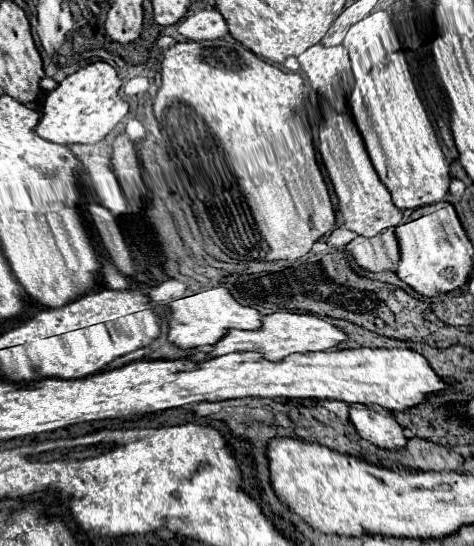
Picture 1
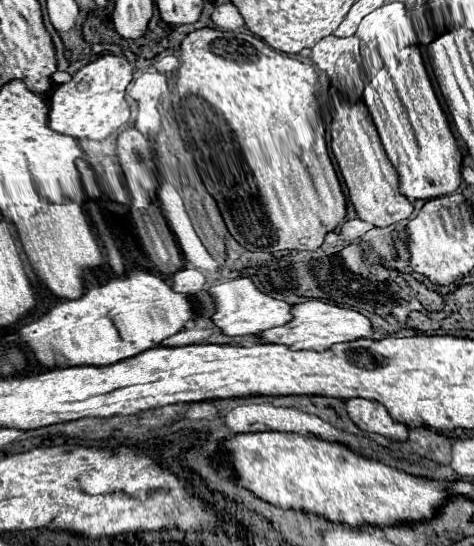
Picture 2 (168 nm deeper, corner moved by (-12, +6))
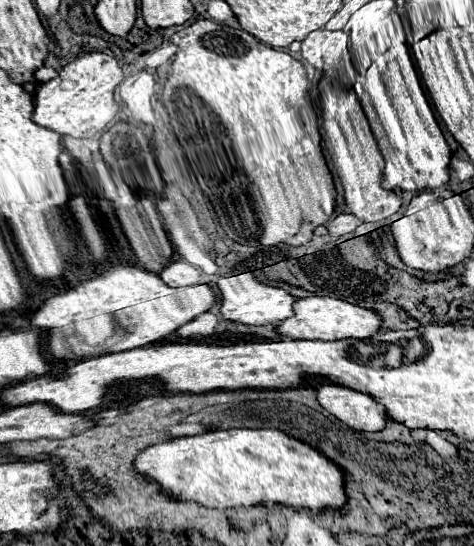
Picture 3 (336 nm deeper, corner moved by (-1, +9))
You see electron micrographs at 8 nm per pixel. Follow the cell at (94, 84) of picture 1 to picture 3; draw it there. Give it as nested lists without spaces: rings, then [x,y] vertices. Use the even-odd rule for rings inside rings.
[[[93,51],[77,57],[65,65],[59,75],[47,83],[41,83],[35,91],[35,111],[33,121],[41,127],[57,131],[71,137],[93,137],[105,129],[105,125],[115,117],[115,87],[121,83],[123,71],[115,57]]]

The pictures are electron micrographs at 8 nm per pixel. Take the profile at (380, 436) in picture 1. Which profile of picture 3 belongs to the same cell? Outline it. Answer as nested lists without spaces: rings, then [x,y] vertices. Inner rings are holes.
[[[319,381],[315,383],[317,401],[345,425],[357,431],[379,431],[385,425],[385,413],[369,395],[355,389]]]

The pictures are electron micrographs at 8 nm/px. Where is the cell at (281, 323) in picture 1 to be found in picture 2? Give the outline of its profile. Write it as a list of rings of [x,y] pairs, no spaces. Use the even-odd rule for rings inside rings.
[[[308,300],[308,302],[296,304],[292,306],[290,314],[292,314],[292,320],[286,322],[284,326],[276,326],[276,328],[260,332],[258,334],[260,342],[262,344],[284,344],[290,350],[318,350],[320,352],[338,342],[350,342],[350,340],[372,336],[372,324],[366,316],[350,308],[338,308],[338,306],[326,304],[322,300]]]

